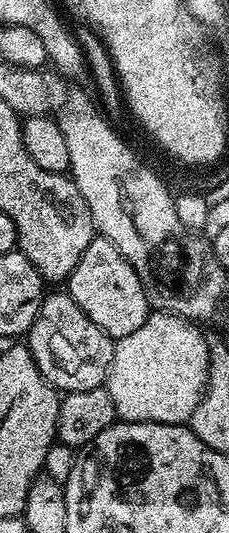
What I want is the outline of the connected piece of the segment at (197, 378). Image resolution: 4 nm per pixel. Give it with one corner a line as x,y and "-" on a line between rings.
166,309
152,310
145,325
115,344
113,361
107,374
106,388
115,406
116,416
128,423
182,423
190,420
207,388
210,372
208,336
203,336
192,320
184,319

